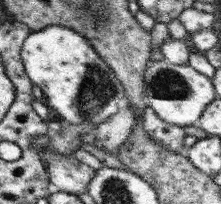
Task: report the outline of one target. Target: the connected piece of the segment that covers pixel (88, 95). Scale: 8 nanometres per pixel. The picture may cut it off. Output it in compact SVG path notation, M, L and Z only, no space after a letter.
M48 26L42 32L33 32L24 43L21 55L25 64L27 75L32 82L42 90L44 103L49 110L57 113L57 119L62 123L82 124L88 122L89 126L94 129L100 123L111 117L118 110L118 100L122 100L121 82L115 77L111 67L99 57L98 54L92 52L94 48L90 48L84 38L80 34L76 34L70 28L64 26Z

